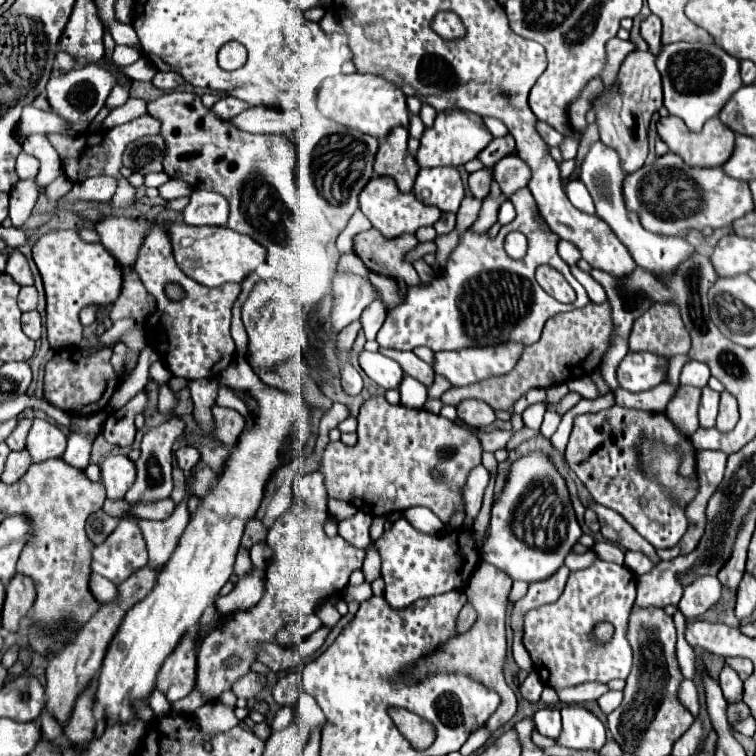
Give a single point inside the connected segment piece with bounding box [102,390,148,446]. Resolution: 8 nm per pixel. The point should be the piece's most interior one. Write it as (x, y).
(119, 428)

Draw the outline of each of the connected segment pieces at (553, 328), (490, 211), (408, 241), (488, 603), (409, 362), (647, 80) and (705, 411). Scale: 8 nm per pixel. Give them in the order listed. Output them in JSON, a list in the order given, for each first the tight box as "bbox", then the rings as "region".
[{"bbox":[442,302,614,412],"region":[[[608,302],[594,304],[564,314],[556,314],[548,318],[542,336],[536,344],[526,346],[524,354],[520,354],[516,366],[502,376],[494,376],[464,388],[450,388],[442,394],[442,404],[458,406],[466,398],[476,398],[488,402],[494,410],[512,412],[512,406],[518,398],[522,398],[532,388],[550,388],[554,384],[562,384],[574,378],[590,376],[602,362],[604,354],[610,348],[614,336],[614,322],[612,322],[612,308]]]},{"bbox":[470,196,506,234],"region":[[[500,196],[498,200],[494,200],[494,198],[486,198],[484,200],[484,204],[482,204],[482,210],[480,210],[480,216],[478,216],[478,220],[470,226],[470,230],[472,232],[476,232],[476,234],[480,234],[480,232],[486,232],[494,222],[496,222],[496,214],[498,214],[498,208],[500,208],[500,204],[504,202],[506,198],[504,196]]]},{"bbox":[354,228,418,286],"region":[[[376,228],[354,236],[354,252],[360,256],[370,272],[384,274],[408,286],[418,284],[418,274],[414,266],[406,260],[408,252],[412,252],[416,246],[418,240],[412,234],[402,234],[390,240],[384,238]]]},{"bbox":[416,562,516,732],"region":[[[480,562],[480,568],[476,568],[470,576],[470,582],[466,586],[466,596],[474,604],[478,612],[478,620],[474,626],[454,636],[450,642],[440,646],[432,658],[424,658],[416,666],[416,678],[426,674],[428,670],[444,670],[444,672],[464,672],[480,682],[484,682],[488,688],[498,690],[502,696],[502,704],[492,714],[492,718],[486,722],[486,728],[490,732],[496,732],[502,724],[506,724],[514,712],[516,712],[516,696],[510,690],[510,686],[504,682],[504,664],[506,664],[506,616],[508,616],[508,604],[510,604],[510,590],[512,590],[512,578],[504,574],[502,570],[496,570],[496,566],[488,562]]]},{"bbox":[380,348,435,387],"region":[[[380,348],[380,354],[396,360],[402,366],[404,374],[416,378],[426,387],[429,387],[434,382],[435,374],[432,372],[432,366],[428,362],[420,360],[414,352],[398,352],[398,350],[384,350],[384,348]]]},{"bbox":[596,50,662,174],"region":[[[640,50],[628,54],[628,58],[622,62],[618,82],[616,98],[606,100],[606,96],[602,96],[596,102],[596,122],[600,140],[620,154],[622,168],[630,174],[642,168],[648,156],[648,124],[652,114],[662,106],[662,78],[656,70],[656,56]]]},{"bbox":[698,388,720,428],"region":[[[704,388],[702,390],[702,398],[700,398],[700,410],[698,410],[698,416],[700,416],[700,426],[704,428],[712,428],[714,422],[716,422],[716,416],[718,416],[718,402],[720,402],[720,394],[712,388]]]}]

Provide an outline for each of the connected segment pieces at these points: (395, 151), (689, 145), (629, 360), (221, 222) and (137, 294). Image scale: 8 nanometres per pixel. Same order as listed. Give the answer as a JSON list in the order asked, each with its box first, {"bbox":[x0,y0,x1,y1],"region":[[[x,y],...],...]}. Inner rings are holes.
[{"bbox":[374,126,420,192],"region":[[[402,126],[394,128],[388,134],[388,140],[380,144],[374,162],[374,172],[378,176],[394,178],[400,190],[412,192],[418,170],[420,166],[416,158],[408,152],[408,130]]]},{"bbox":[656,116,736,166],"region":[[[664,116],[658,120],[656,126],[658,126],[660,138],[668,144],[670,152],[682,156],[682,160],[688,166],[722,166],[724,162],[728,162],[728,158],[732,156],[734,146],[736,146],[736,134],[728,126],[724,126],[720,122],[720,118],[708,120],[700,132],[688,130],[684,120],[680,120],[676,116]]]},{"bbox":[616,352,670,392],"region":[[[628,352],[620,362],[616,374],[624,390],[644,392],[664,382],[668,374],[668,366],[670,366],[668,356],[660,356],[652,352]]]},{"bbox":[184,190,228,226],"region":[[[194,190],[190,194],[190,204],[184,208],[184,224],[190,226],[226,226],[228,220],[228,200],[210,190]]]},{"bbox":[110,272,156,322],"region":[[[130,272],[122,282],[122,292],[118,300],[110,306],[110,320],[116,322],[120,318],[148,318],[156,308],[154,298],[146,292],[136,272]]]}]

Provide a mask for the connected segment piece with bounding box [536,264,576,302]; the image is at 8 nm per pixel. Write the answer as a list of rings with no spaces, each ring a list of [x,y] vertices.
[[[538,266],[536,270],[536,282],[558,302],[574,302],[576,294],[572,290],[572,286],[566,282],[566,278],[554,270],[552,266]]]

